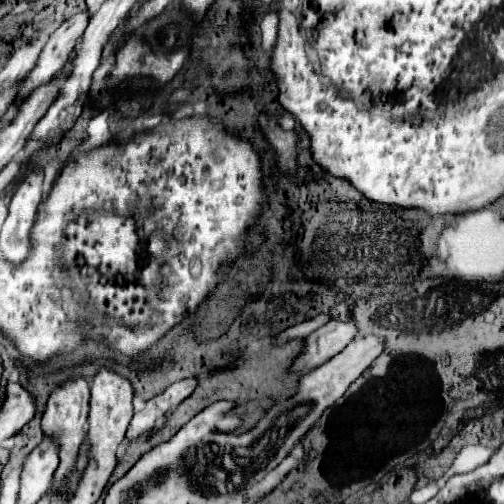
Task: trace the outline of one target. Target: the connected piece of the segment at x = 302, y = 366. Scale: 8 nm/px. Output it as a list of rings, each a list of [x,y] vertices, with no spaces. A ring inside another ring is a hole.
[[[330,320],[328,324],[320,326],[306,338],[304,354],[296,360],[294,370],[312,370],[332,356],[336,356],[348,342],[352,342],[358,334],[358,326],[354,320]]]

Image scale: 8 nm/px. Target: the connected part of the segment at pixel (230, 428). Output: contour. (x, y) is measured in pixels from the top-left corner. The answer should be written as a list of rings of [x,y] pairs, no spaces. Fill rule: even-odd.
[[[228,412],[228,414],[224,414],[224,418],[216,424],[216,428],[218,428],[218,432],[234,432],[236,428],[240,428],[242,420],[244,420],[244,416],[240,416],[240,414],[236,414],[236,412]]]

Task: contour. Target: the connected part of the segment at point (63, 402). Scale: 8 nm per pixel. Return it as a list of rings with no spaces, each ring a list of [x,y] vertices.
[[[70,378],[68,382],[56,386],[48,398],[46,404],[46,412],[42,416],[42,430],[46,436],[52,436],[54,440],[60,442],[60,468],[56,470],[54,482],[56,486],[64,480],[64,476],[68,476],[68,472],[72,472],[74,462],[76,462],[76,452],[84,440],[84,428],[82,424],[86,422],[88,416],[88,398],[90,398],[90,388],[88,388],[88,380],[86,378]]]

